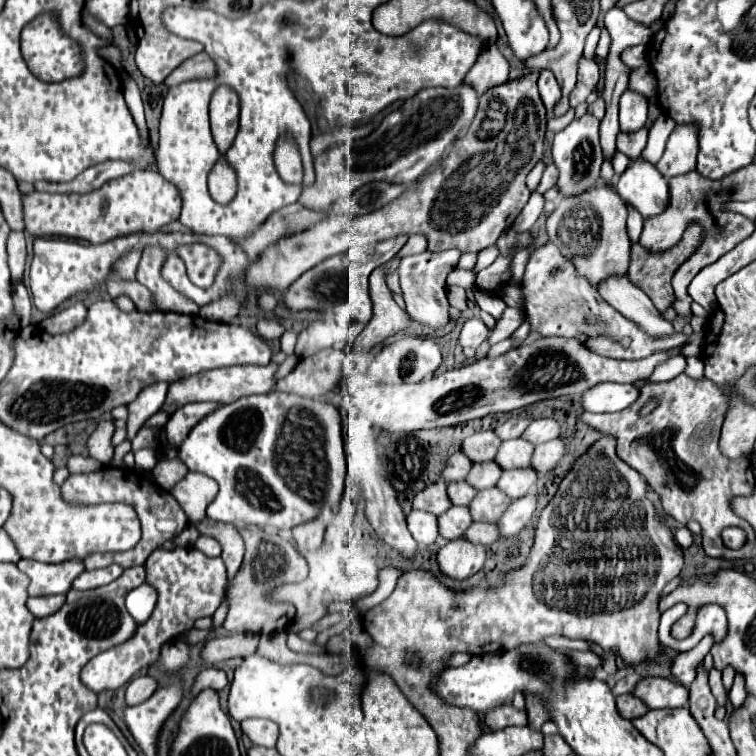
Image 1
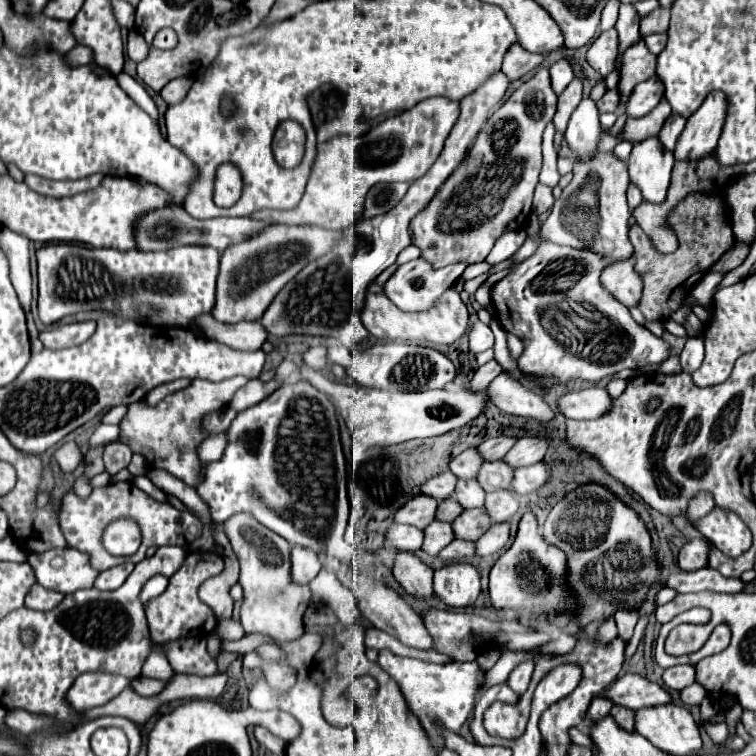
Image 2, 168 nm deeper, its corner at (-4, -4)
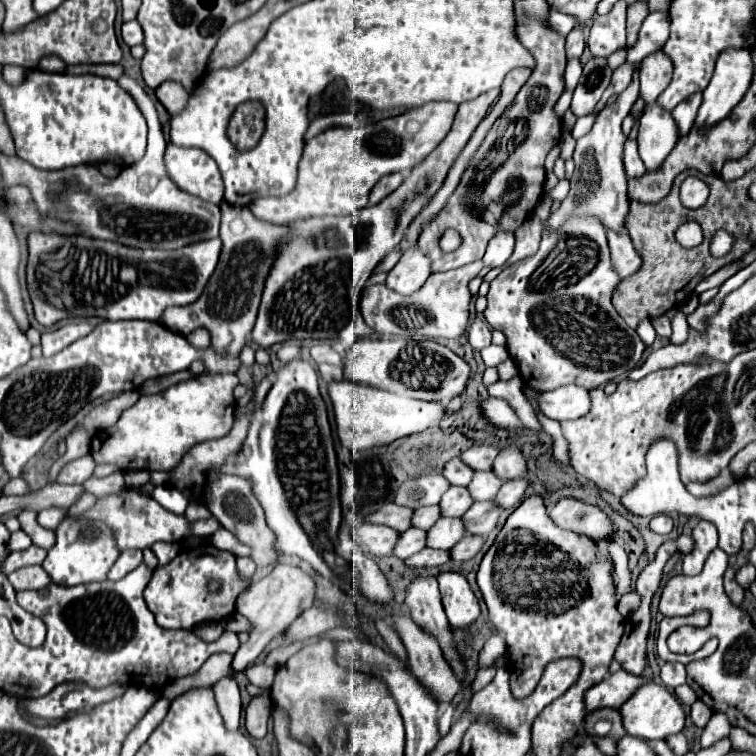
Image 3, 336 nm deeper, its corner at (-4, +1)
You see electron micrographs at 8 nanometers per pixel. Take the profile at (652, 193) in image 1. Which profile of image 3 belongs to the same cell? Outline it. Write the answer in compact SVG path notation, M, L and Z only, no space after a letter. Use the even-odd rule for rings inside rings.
M659 104L647 106L645 114L641 116L637 146L639 156L649 172L655 172L663 166L677 140L679 134L675 134L675 122L671 118L671 112L665 112Z

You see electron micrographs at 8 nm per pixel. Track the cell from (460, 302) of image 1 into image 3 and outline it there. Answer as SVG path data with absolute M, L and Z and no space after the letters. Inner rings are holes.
M529 218L527 222L523 222L523 226L519 226L519 230L515 230L515 252L511 254L511 258L503 264L503 268L509 268L511 264L529 258L537 252L539 242L541 242L541 220L539 218Z

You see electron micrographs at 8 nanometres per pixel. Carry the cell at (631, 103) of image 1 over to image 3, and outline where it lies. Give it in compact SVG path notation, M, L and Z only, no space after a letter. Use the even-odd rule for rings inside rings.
M663 52L649 54L641 62L641 92L645 104L657 102L659 94L671 82L671 60Z

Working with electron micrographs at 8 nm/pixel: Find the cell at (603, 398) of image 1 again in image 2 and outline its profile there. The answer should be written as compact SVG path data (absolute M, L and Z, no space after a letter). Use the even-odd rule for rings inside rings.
M585 387L579 391L567 391L557 399L557 409L567 419L583 421L597 419L611 407L611 397L603 387Z

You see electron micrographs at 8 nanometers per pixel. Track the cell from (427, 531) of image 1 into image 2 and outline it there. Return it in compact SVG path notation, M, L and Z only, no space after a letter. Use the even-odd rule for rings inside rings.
M389 525L385 531L385 543L395 551L419 551L423 543L423 531L409 525Z

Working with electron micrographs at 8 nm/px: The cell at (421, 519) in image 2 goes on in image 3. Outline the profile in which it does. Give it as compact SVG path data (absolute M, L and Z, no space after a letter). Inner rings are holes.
M385 504L381 510L377 510L375 514L367 516L365 522L371 524L385 524L391 526L395 530L405 532L407 528L411 528L411 518L413 518L413 508L407 506L397 506L397 504Z

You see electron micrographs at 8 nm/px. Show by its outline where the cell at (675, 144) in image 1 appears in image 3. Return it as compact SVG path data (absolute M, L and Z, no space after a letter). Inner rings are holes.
M729 50L727 54L721 54L713 78L709 82L709 86L703 90L703 104L697 112L695 118L695 128L711 128L715 124L719 124L723 118L727 118L731 114L731 110L743 100L743 96L747 94L749 86L751 86L751 78L753 78L753 62L751 62L751 50Z

